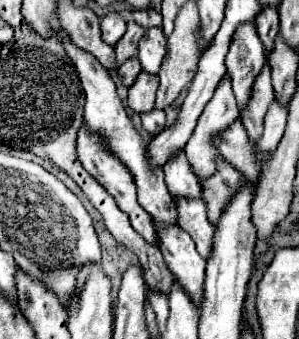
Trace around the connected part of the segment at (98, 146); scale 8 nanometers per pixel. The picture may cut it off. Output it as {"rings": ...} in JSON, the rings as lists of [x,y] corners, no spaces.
{"rings":[[[82,126],[82,130],[78,130],[78,160],[82,162],[84,170],[88,170],[108,190],[108,194],[114,196],[114,200],[118,202],[118,208],[128,214],[134,230],[138,230],[138,234],[142,234],[142,238],[146,238],[146,242],[158,246],[156,224],[146,214],[146,210],[142,210],[142,206],[136,200],[134,178],[130,178],[130,170],[126,170],[126,166],[122,166],[122,162],[118,162],[118,158],[112,158],[110,150],[106,150],[106,146],[102,146],[102,142],[98,142],[98,138],[90,138],[90,134],[86,134],[86,126]]]}

